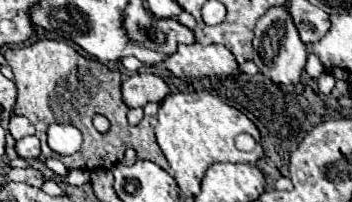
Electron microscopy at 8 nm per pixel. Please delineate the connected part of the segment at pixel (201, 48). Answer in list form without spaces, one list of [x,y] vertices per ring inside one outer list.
[[[177,45],[177,51],[157,65],[159,69],[171,71],[175,77],[213,77],[213,75],[235,75],[239,63],[221,45]]]

